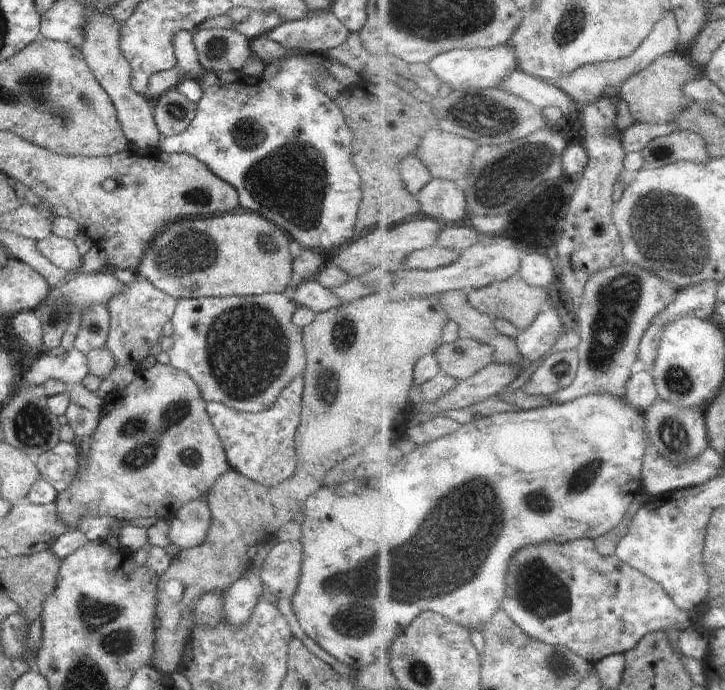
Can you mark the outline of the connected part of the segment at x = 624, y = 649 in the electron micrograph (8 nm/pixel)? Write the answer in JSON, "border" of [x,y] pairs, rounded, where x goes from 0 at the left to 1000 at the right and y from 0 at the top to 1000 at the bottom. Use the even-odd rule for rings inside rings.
{"border":[[[800,781],[792,783],[792,786],[753,786],[748,791],[726,791],[709,812],[706,812],[706,820],[703,820],[703,829],[701,829],[701,867],[695,872],[694,884],[701,884],[705,896],[712,896],[710,901],[716,907],[723,907],[723,916],[728,913],[727,919],[737,922],[748,930],[756,930],[761,936],[783,936],[789,945],[800,948],[803,954],[808,954],[811,959],[828,961],[833,954],[844,951],[847,948],[866,946],[869,942],[877,941],[883,928],[892,923],[897,916],[913,916],[919,917],[919,913],[935,913],[935,910],[949,912],[954,907],[957,899],[963,899],[963,890],[960,887],[946,887],[941,881],[932,878],[932,872],[927,870],[927,864],[916,855],[913,846],[908,846],[905,841],[899,841],[897,835],[886,832],[883,826],[877,826],[874,820],[863,817],[859,812],[850,804],[830,804],[826,800],[826,794],[822,790],[819,781]]]}

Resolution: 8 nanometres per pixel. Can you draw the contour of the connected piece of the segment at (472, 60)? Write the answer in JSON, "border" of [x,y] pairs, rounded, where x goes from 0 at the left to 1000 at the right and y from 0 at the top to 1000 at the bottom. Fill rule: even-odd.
{"border":[[[690,67],[690,70],[679,70],[679,72],[626,72],[618,78],[610,78],[604,84],[596,87],[593,99],[607,110],[607,116],[623,122],[623,128],[629,130],[640,130],[640,128],[684,128],[695,119],[694,112],[698,107],[709,106],[716,97],[717,81],[712,67]]]}

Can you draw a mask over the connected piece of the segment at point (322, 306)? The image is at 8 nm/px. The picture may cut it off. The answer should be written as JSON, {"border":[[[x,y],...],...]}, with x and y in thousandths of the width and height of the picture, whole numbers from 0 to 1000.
{"border":[[[408,406],[410,417],[404,426],[404,433],[400,432],[411,445],[428,446],[434,455],[466,446],[469,432],[447,414],[441,414],[439,409],[428,406]]]}

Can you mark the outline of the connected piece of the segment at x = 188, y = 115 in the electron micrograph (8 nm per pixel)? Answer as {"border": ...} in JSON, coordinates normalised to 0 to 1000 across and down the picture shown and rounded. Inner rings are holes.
{"border":[[[243,129],[226,132],[211,146],[211,171],[219,196],[244,197],[257,190],[270,168],[270,149],[262,148]]]}

